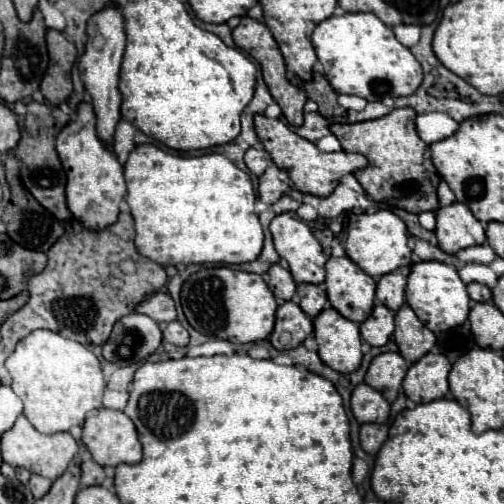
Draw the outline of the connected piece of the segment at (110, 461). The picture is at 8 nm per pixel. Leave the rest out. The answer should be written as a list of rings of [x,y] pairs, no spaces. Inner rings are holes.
[[[103,407],[100,409],[96,409],[96,411],[90,411],[88,415],[86,415],[86,421],[82,423],[82,425],[74,425],[74,427],[70,427],[70,431],[58,431],[58,432],[68,432],[74,437],[74,439],[78,443],[78,453],[73,461],[88,461],[88,459],[92,459],[92,461],[96,461],[100,467],[104,467],[104,475],[106,475],[106,481],[102,483],[104,487],[108,487],[108,489],[114,489],[114,474],[116,465],[120,465],[120,463],[140,463],[142,461],[142,445],[140,445],[140,441],[138,441],[138,433],[136,433],[136,427],[134,427],[134,423],[132,423],[132,419],[124,413],[123,410],[114,410],[114,409],[106,409]]]

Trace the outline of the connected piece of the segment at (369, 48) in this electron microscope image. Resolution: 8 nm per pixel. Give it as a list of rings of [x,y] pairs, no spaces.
[[[344,13],[342,17],[328,17],[316,25],[312,33],[312,45],[316,49],[317,61],[323,65],[323,75],[338,93],[358,95],[366,101],[382,101],[384,97],[412,95],[422,83],[422,67],[416,57],[396,37],[392,27],[384,25],[374,13]]]

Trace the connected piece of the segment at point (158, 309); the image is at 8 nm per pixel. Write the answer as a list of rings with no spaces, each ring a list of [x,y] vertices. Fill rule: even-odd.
[[[154,293],[150,295],[146,301],[142,301],[138,307],[136,307],[138,313],[144,313],[148,317],[152,317],[154,321],[158,321],[162,327],[170,321],[176,319],[176,305],[172,301],[172,297],[168,293]]]

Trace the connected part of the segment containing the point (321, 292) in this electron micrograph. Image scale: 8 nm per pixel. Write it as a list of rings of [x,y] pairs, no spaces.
[[[300,283],[298,285],[298,295],[300,295],[302,311],[306,311],[306,315],[310,315],[310,317],[316,317],[326,307],[326,303],[328,303],[324,285]]]

